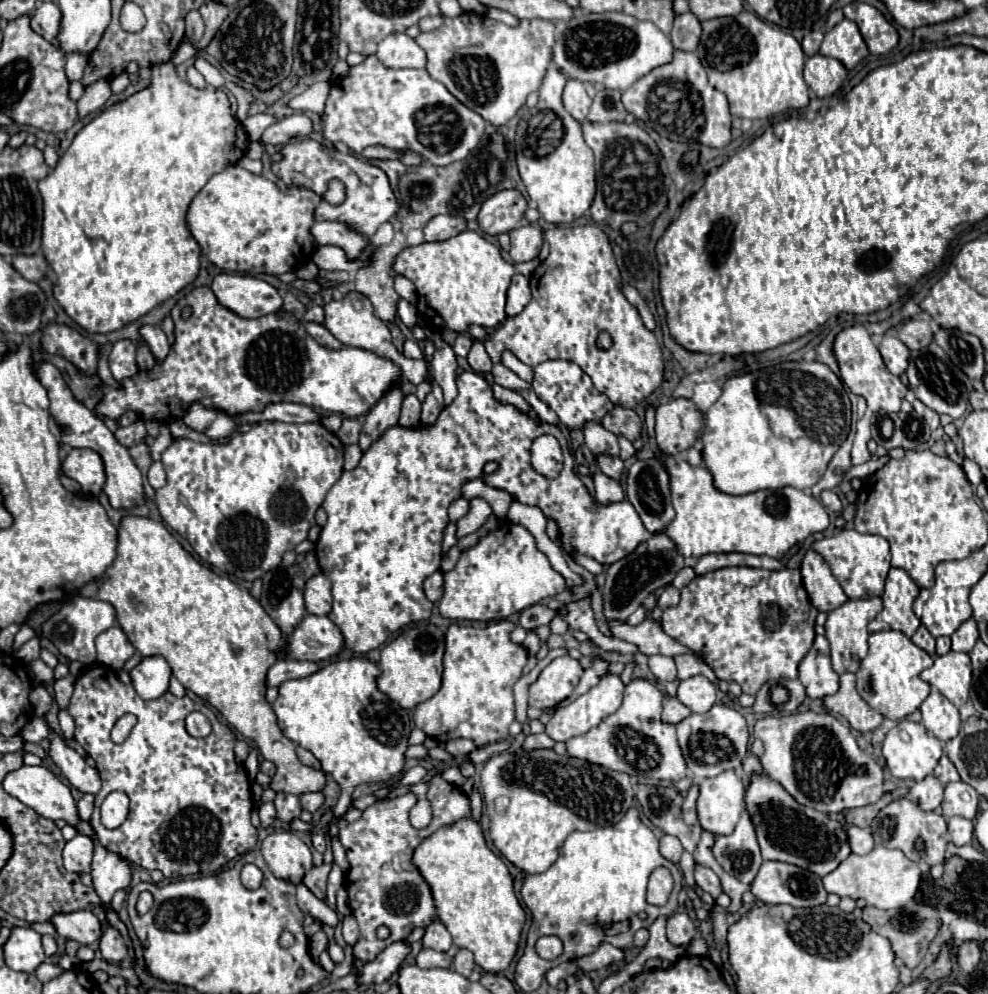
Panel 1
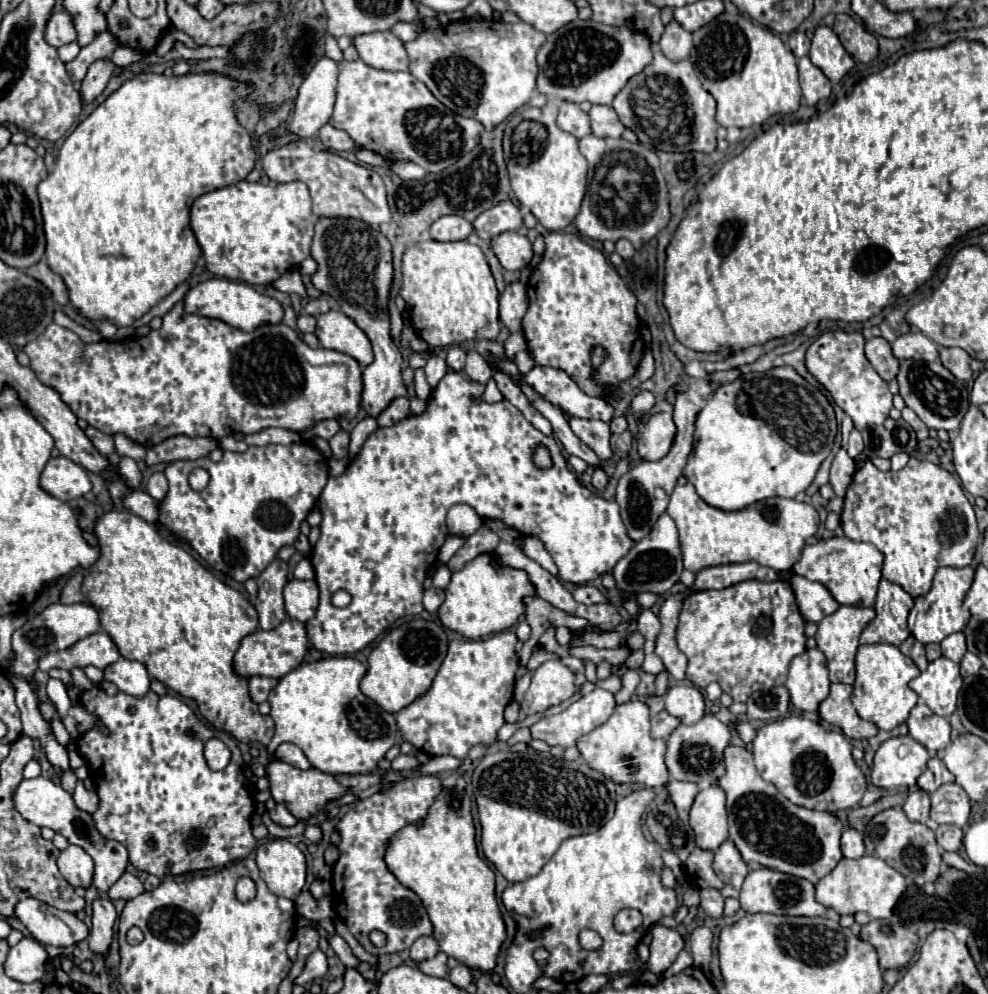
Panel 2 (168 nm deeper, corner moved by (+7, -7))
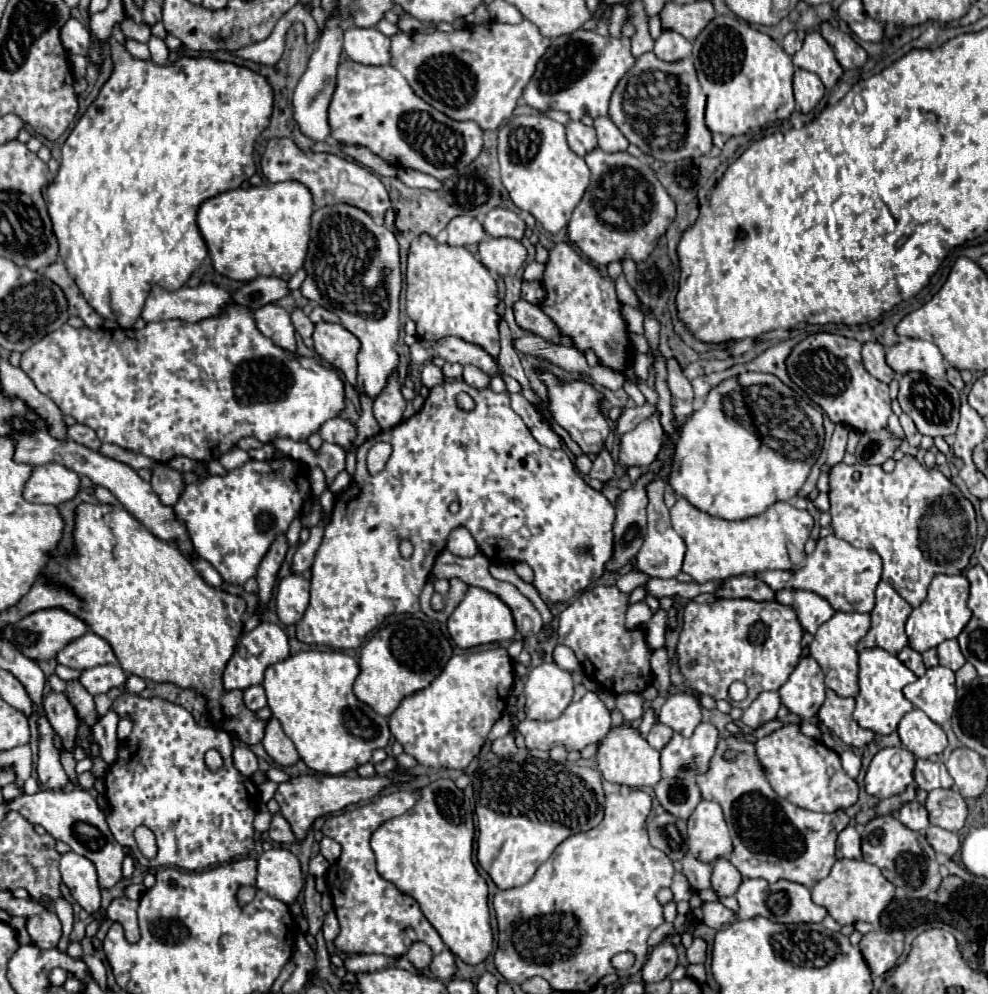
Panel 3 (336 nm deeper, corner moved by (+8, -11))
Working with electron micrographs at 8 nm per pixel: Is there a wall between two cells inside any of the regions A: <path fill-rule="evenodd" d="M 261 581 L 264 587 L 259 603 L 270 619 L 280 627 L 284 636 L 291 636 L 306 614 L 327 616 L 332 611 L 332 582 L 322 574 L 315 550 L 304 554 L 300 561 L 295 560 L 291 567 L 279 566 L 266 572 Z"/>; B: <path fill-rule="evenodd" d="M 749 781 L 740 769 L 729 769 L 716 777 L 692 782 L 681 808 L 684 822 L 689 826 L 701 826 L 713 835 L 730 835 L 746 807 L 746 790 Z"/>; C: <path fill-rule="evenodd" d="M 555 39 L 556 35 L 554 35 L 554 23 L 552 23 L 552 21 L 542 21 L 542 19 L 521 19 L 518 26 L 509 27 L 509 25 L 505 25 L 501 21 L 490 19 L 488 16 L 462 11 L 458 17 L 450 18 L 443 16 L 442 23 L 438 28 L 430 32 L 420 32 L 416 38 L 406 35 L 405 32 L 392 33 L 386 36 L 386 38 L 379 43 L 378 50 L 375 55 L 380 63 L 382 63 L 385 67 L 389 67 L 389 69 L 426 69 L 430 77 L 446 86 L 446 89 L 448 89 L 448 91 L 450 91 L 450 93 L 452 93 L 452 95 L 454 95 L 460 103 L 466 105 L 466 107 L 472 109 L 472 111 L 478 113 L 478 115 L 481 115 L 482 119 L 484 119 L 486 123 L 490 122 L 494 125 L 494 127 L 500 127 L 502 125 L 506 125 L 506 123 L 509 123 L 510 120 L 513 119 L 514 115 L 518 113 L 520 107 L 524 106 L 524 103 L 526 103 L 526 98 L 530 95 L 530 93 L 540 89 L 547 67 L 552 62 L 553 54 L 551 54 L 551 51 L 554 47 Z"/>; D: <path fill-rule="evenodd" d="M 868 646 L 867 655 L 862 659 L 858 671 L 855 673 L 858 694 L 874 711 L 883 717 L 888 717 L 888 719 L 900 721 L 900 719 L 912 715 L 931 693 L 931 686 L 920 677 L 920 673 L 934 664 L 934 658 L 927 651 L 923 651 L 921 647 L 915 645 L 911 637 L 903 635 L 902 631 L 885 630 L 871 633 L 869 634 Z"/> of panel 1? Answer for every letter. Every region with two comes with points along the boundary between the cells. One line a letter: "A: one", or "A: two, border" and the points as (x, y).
A: two, border (321, 572), (312, 576), (305, 583), (303, 600), (307, 613)
B: two, border (698, 783), (698, 795), (695, 804), (698, 824)
C: two, border (415, 38), (415, 42), (425, 52), (426, 68)
D: one

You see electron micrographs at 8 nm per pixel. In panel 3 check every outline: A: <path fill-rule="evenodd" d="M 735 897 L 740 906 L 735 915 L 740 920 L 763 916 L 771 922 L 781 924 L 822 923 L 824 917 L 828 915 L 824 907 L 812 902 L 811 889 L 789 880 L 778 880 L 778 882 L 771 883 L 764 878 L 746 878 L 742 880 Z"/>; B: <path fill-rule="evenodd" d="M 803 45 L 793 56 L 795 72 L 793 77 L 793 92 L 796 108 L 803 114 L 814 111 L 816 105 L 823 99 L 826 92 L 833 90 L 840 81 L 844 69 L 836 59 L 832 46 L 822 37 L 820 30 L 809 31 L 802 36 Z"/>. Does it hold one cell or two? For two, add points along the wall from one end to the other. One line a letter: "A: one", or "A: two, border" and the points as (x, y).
A: one
B: two, border (795, 67), (803, 67), (812, 71), (828, 90)

